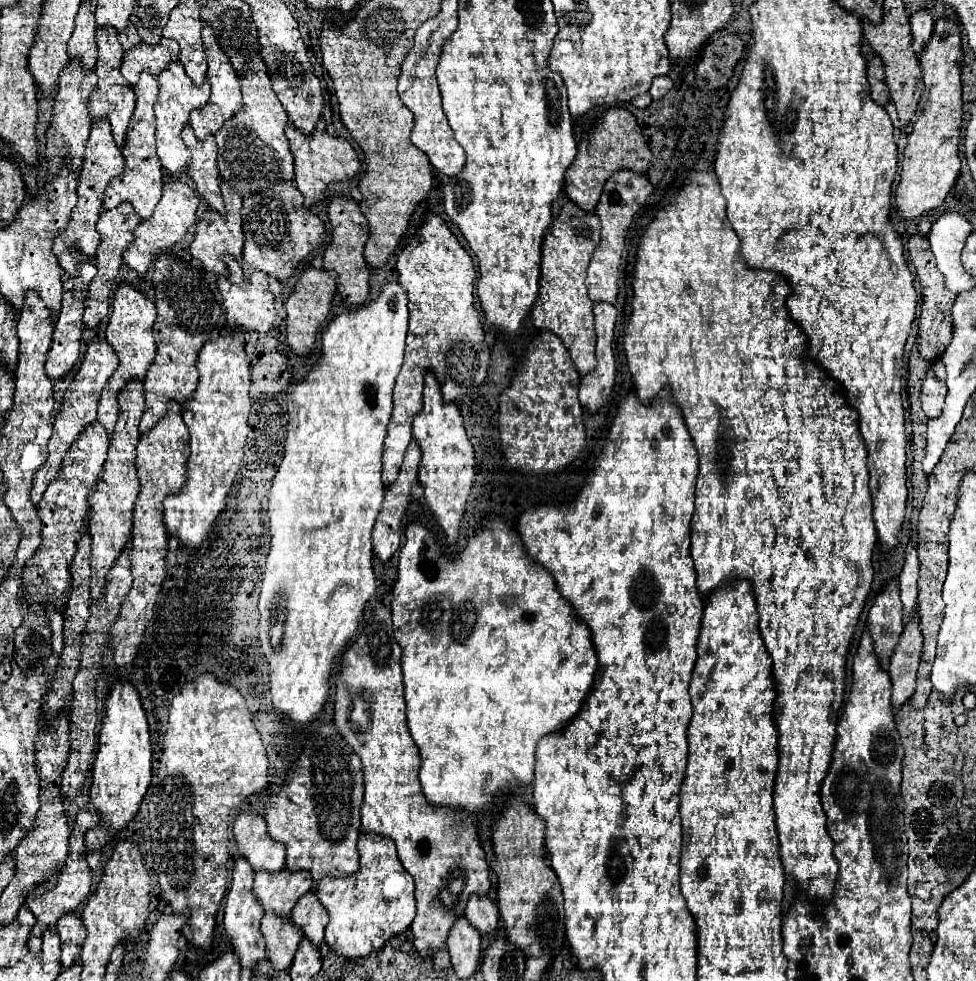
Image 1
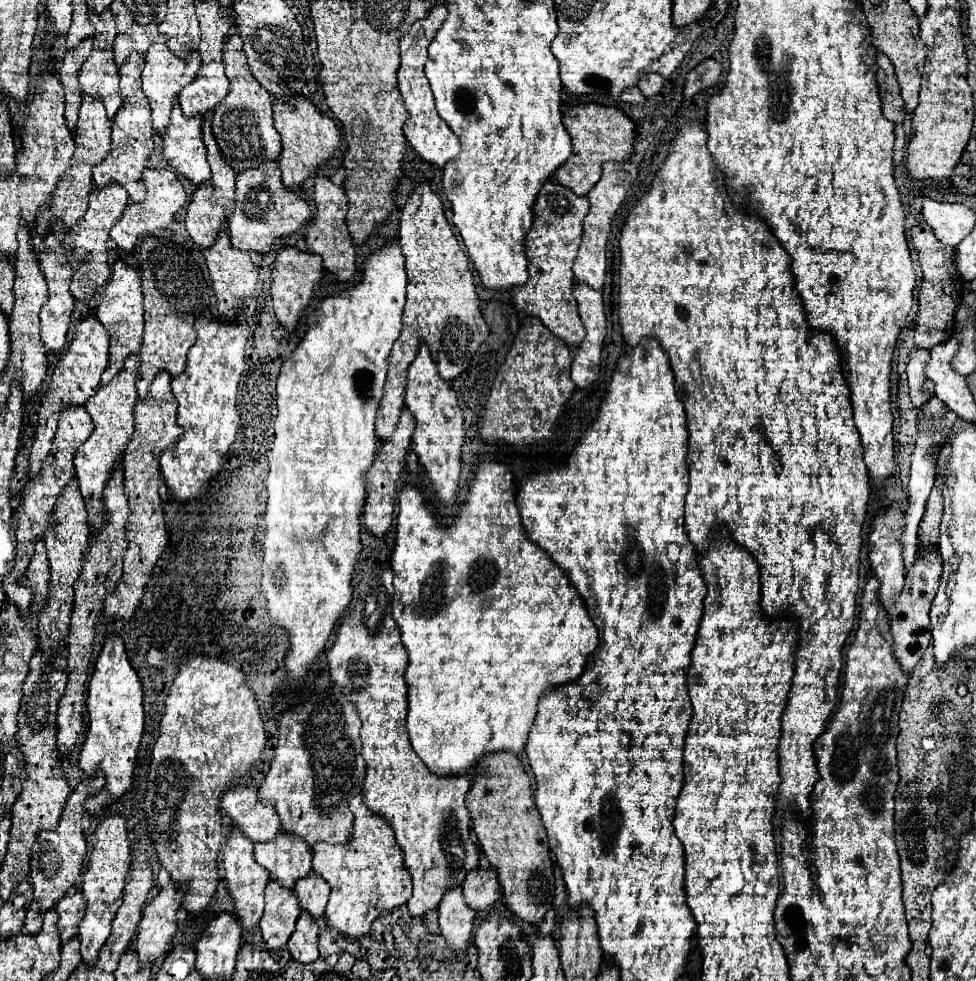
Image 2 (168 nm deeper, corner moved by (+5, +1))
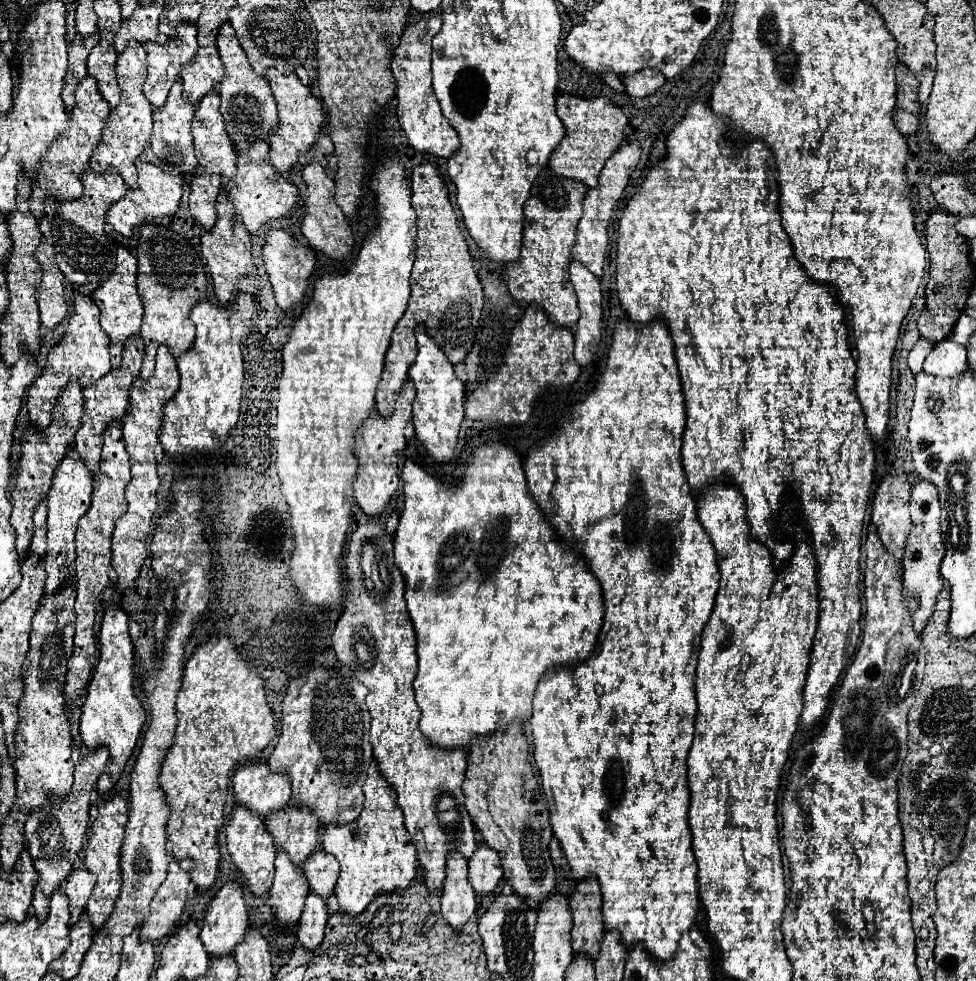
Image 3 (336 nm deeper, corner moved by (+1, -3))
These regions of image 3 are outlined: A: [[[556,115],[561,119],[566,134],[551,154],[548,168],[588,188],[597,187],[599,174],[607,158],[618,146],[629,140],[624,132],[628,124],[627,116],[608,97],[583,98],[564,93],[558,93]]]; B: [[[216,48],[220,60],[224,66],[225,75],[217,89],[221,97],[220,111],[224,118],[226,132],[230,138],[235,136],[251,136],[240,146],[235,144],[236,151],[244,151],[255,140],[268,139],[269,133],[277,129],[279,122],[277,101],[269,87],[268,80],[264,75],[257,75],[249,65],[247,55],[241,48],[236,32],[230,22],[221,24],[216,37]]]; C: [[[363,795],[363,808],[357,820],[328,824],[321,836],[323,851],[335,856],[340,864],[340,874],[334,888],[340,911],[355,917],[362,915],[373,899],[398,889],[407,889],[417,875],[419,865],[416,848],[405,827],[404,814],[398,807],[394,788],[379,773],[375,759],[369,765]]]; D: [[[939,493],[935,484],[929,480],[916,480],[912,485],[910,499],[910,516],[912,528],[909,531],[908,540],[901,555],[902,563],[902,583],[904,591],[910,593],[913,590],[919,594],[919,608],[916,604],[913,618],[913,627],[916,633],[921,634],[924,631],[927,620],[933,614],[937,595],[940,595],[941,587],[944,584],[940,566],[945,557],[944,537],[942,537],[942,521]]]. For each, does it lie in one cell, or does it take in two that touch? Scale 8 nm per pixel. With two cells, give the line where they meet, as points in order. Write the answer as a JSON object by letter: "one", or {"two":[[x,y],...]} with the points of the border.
{"A":"one","B":"one","C":"one","D":"one"}

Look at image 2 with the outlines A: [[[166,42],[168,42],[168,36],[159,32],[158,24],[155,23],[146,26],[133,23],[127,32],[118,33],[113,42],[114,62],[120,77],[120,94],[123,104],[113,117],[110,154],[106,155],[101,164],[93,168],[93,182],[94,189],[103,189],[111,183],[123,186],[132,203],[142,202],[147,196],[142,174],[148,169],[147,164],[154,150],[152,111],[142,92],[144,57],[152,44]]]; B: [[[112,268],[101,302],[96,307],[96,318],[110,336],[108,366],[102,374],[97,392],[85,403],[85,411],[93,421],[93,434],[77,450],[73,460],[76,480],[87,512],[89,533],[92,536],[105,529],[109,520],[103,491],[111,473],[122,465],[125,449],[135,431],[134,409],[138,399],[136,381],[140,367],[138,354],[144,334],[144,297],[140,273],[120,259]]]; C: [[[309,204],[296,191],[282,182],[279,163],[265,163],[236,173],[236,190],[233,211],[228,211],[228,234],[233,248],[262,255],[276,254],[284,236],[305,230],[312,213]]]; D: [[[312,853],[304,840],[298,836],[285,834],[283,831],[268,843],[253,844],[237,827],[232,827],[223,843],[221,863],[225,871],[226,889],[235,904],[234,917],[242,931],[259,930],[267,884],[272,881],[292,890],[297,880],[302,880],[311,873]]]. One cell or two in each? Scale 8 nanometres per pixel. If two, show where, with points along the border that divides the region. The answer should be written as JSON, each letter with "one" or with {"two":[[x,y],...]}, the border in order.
{"A":{"two":[[143,57],[139,53],[134,52],[120,66],[120,69]]},"B":{"two":[[137,355],[131,354],[124,361],[120,370],[107,383],[100,385]]},"C":"one","D":{"two":[[254,844],[253,857],[266,871],[270,880]]}}

